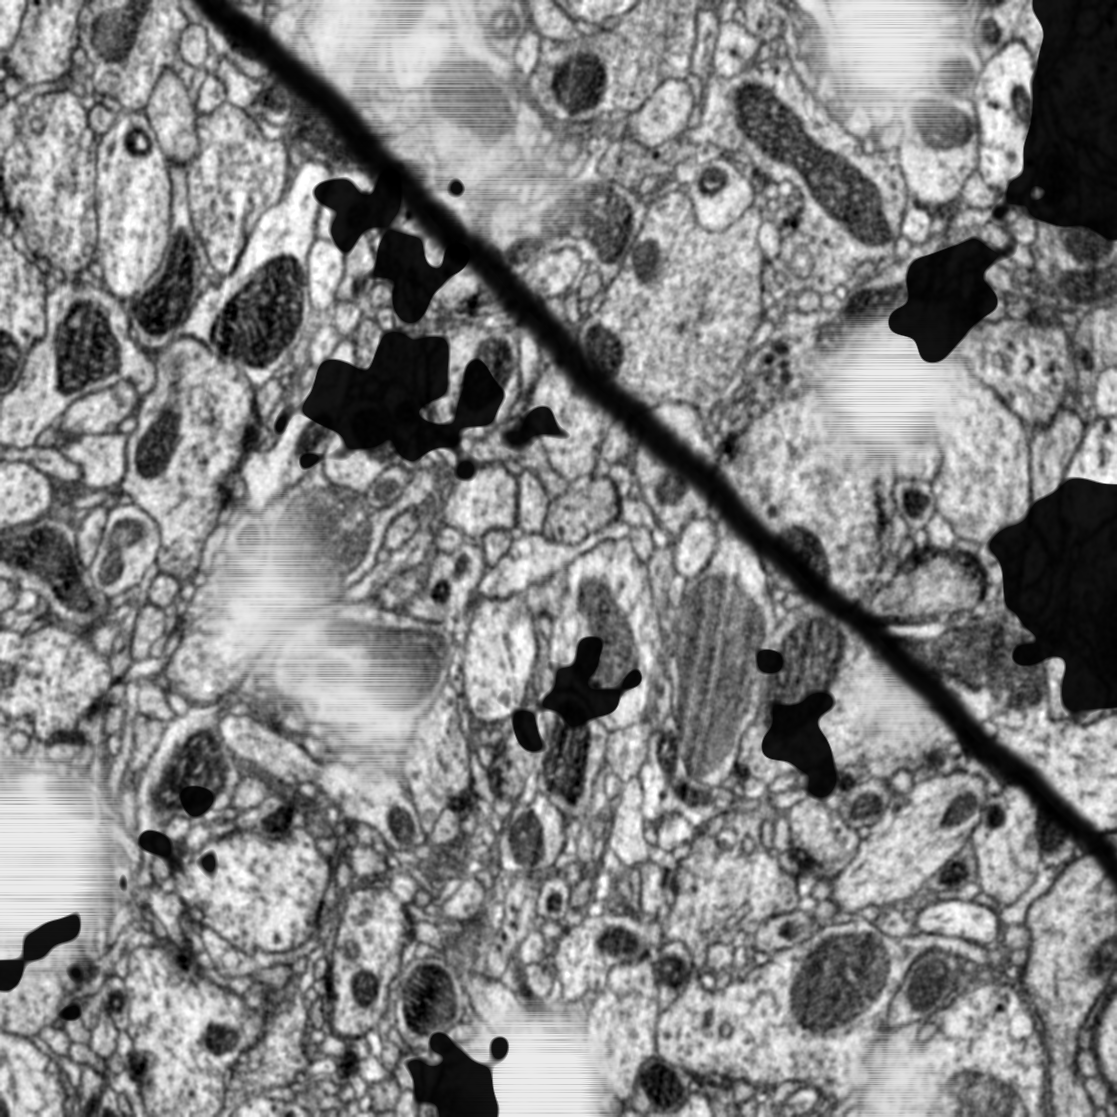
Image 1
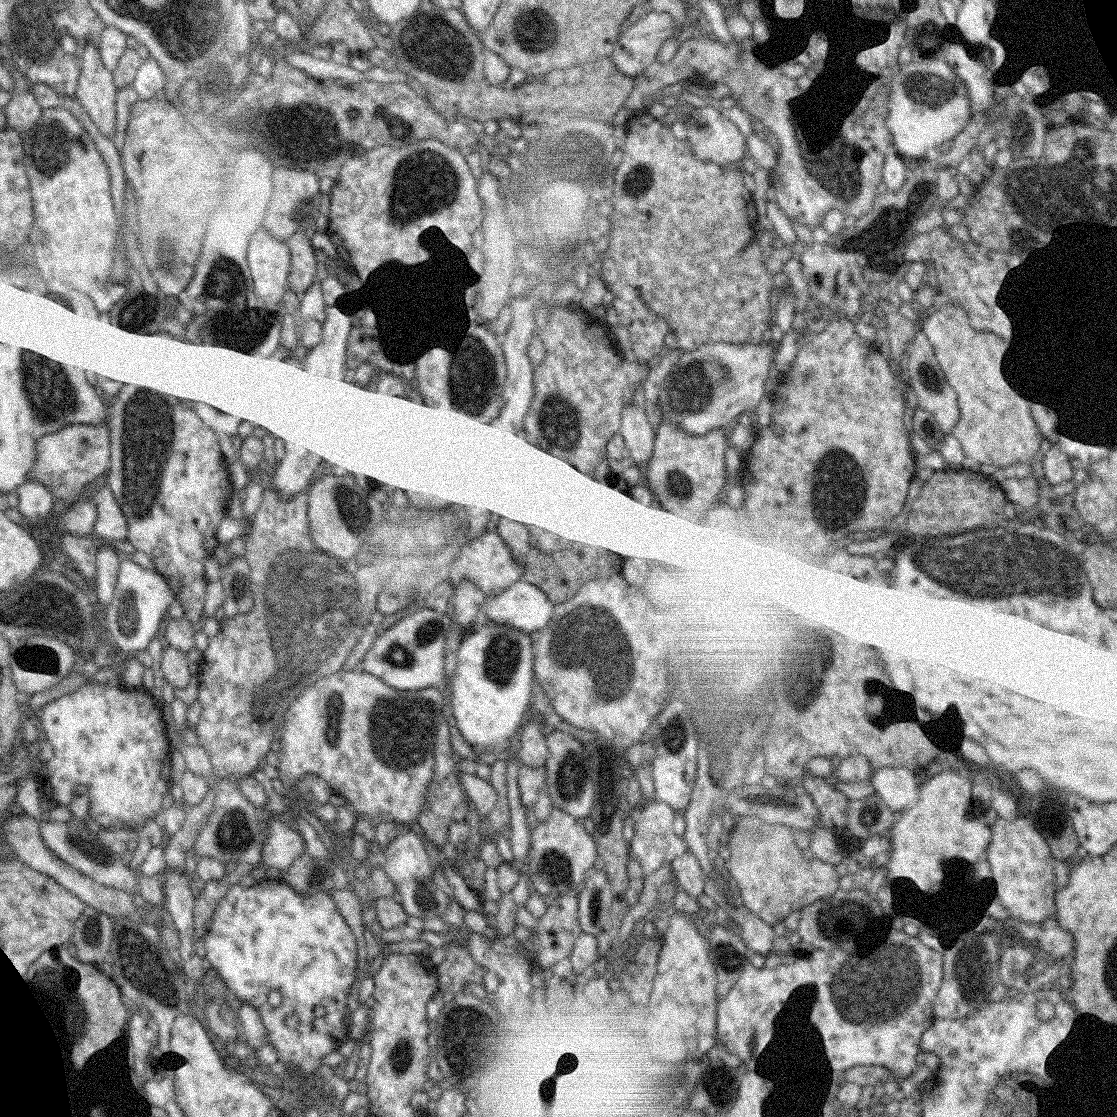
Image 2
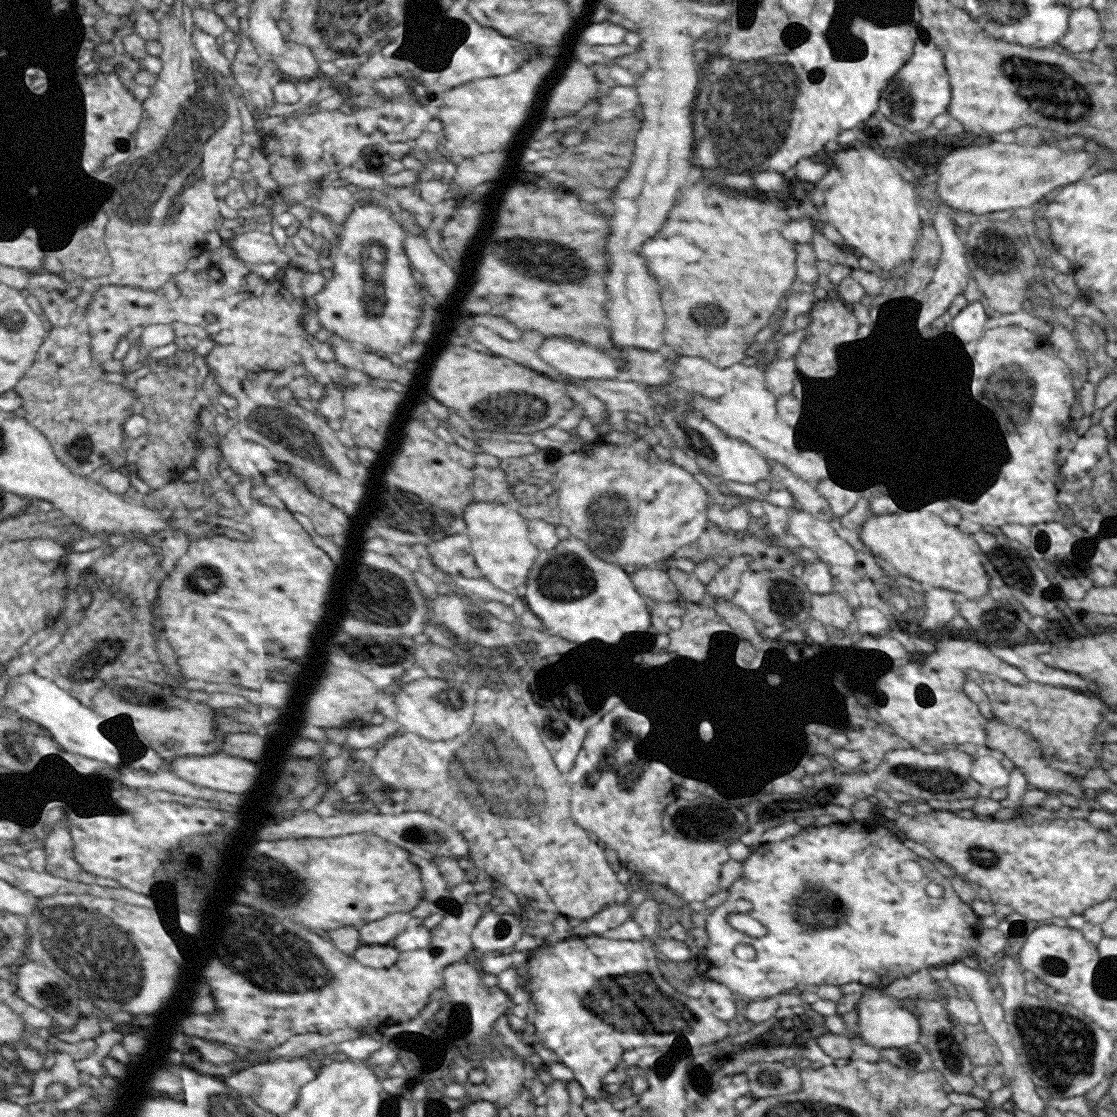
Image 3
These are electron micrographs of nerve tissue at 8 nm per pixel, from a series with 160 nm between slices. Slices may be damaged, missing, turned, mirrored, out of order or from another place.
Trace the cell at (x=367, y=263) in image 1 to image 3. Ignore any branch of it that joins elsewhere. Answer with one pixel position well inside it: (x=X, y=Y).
(x=247, y=746)

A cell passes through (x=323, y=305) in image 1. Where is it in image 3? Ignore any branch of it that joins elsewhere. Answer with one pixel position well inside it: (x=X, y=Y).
(x=218, y=772)

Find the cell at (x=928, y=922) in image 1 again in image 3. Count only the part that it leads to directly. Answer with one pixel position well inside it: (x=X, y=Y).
(x=971, y=324)

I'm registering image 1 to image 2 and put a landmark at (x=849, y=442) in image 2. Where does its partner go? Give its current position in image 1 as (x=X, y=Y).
(x=812, y=508)

